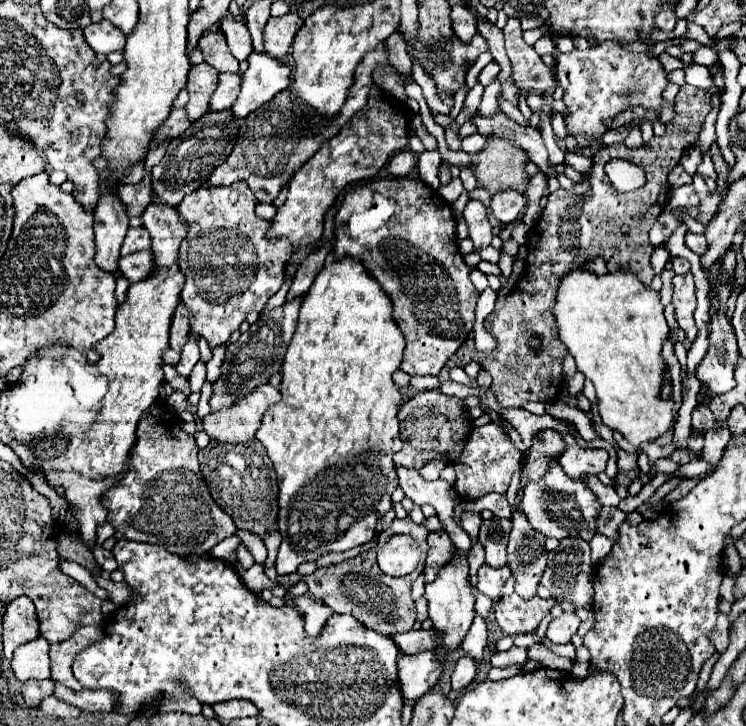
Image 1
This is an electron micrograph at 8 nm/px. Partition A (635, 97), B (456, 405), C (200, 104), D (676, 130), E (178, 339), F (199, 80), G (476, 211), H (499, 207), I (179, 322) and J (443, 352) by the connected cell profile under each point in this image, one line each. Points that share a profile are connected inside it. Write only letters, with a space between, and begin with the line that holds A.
A
B
C F
D
E I
G
H
J

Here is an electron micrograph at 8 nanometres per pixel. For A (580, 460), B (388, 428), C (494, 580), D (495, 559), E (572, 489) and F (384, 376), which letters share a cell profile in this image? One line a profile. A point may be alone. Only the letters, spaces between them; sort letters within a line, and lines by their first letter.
A
B F
C
D
E

